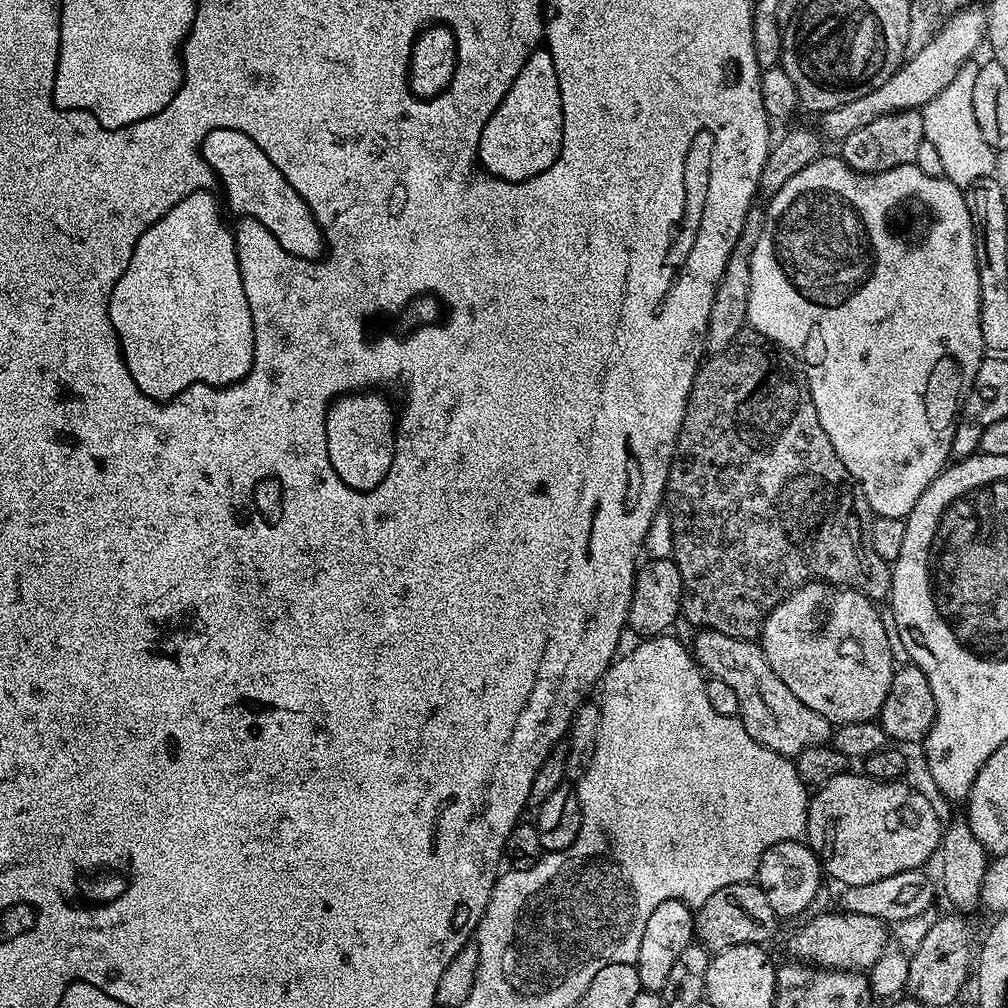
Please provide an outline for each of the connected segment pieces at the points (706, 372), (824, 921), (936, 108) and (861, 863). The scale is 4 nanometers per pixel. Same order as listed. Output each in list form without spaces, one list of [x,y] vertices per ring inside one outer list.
[[[745,330],[738,333],[734,342],[726,346],[726,350],[711,353],[696,371],[688,395],[682,430],[676,439],[676,449],[668,471],[668,487],[664,490],[664,499],[674,530],[674,550],[671,560],[678,566],[678,574],[682,574],[680,610],[683,619],[685,621],[688,619],[693,624],[693,629],[726,634],[730,638],[739,640],[755,641],[770,610],[774,610],[774,606],[778,606],[778,602],[782,602],[788,593],[807,584],[809,580],[822,580],[825,584],[853,588],[855,592],[860,592],[873,602],[880,602],[883,596],[885,599],[891,593],[892,569],[889,561],[874,554],[868,541],[865,521],[860,521],[864,512],[869,511],[868,503],[850,470],[842,466],[842,458],[838,458],[830,438],[826,438],[822,422],[818,422],[818,410],[812,401],[803,367],[796,357],[777,348],[761,332]]]
[[[835,911],[824,912],[813,920],[803,921],[805,924],[793,934],[788,944],[789,950],[796,955],[793,957],[817,968],[837,968],[843,972],[872,969],[874,962],[882,958],[882,950],[886,950],[889,925],[878,918],[870,918],[870,914]]]
[[[969,62],[954,74],[954,82],[938,94],[922,109],[922,126],[924,138],[938,149],[938,159],[942,161],[943,177],[951,184],[967,186],[982,178],[993,175],[997,170],[998,153],[982,138],[982,130],[978,130],[978,122],[974,119],[974,77],[978,74],[975,63]]]
[[[849,770],[830,778],[821,788],[811,793],[808,802],[808,830],[806,843],[819,858],[823,871],[828,872],[840,886],[853,888],[870,882],[882,882],[890,874],[914,872],[925,867],[928,859],[937,855],[942,835],[942,823],[935,803],[924,797],[907,782],[875,780]]]

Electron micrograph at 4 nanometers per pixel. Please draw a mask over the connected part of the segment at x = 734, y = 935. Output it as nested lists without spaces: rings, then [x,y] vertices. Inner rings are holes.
[[[755,882],[722,886],[722,890],[714,890],[714,894],[710,894],[710,898],[706,898],[706,902],[694,912],[695,939],[712,954],[726,950],[730,946],[767,945],[767,940],[776,932],[776,924],[778,924],[778,917],[774,914],[774,909],[770,907],[770,901],[767,900],[766,894],[762,894],[760,885]]]

